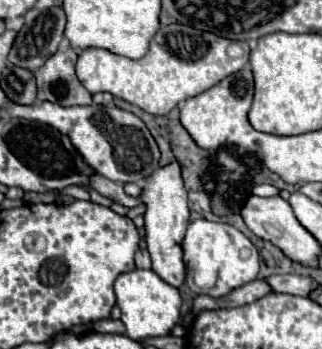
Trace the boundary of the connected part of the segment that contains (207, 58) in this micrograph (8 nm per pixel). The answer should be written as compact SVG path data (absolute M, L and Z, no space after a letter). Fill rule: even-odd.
M162 25L154 39L150 41L150 49L142 59L128 59L106 49L88 47L78 53L76 75L80 83L90 91L108 91L114 97L120 97L152 115L170 113L180 101L200 95L202 91L214 87L224 77L240 71L248 65L250 47L246 41L232 41L218 37L208 31L198 31L192 27ZM238 45L240 55L232 55L230 47Z

